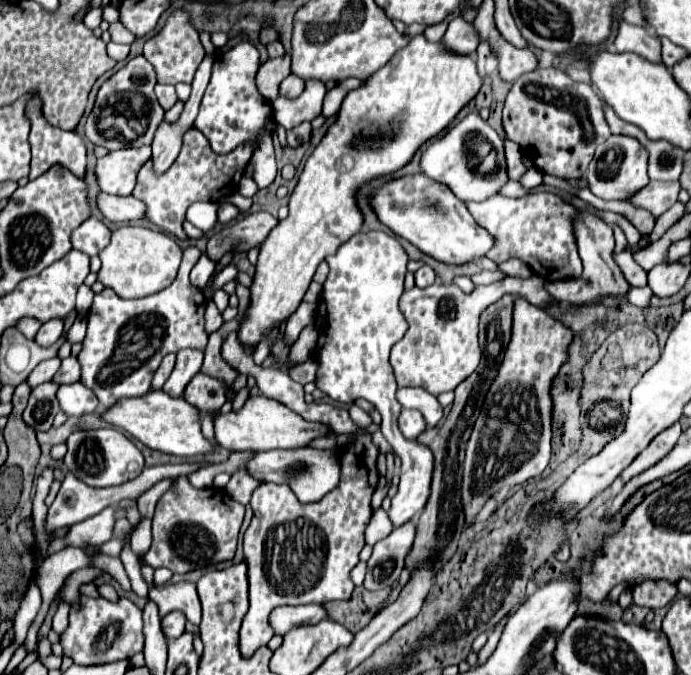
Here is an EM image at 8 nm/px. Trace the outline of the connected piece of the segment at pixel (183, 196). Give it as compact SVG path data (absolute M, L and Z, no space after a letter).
M190 128L182 138L182 150L180 150L174 166L168 172L164 172L162 176L156 176L156 174L152 174L150 162L144 164L144 168L140 168L138 184L136 184L136 190L132 192L132 196L140 198L148 206L146 218L150 222L154 222L162 230L184 240L186 234L182 230L182 222L184 222L188 206L198 200L216 202L216 198L220 198L220 196L234 194L238 190L238 184L244 176L244 170L246 170L254 150L256 150L256 144L246 142L246 144L240 144L234 152L220 156L210 148L210 142L206 140L204 134L200 134L196 128Z

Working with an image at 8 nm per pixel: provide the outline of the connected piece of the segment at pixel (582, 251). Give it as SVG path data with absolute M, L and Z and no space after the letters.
M578 210L574 216L574 236L576 236L578 254L584 262L582 278L576 278L570 282L546 282L544 288L548 290L550 296L554 296L556 300L562 300L562 302L584 304L584 302L594 300L596 296L602 296L604 306L620 306L624 302L624 298L620 298L620 296L626 294L628 282L624 280L624 274L620 272L620 268L612 260L612 252L614 252L612 228L602 220L596 222L596 216L592 212Z

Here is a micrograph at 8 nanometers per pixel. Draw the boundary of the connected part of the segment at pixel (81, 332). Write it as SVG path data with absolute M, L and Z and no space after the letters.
M78 316L76 322L74 322L74 326L68 332L68 342L72 342L72 344L74 342L82 342L84 336L86 336L86 324L88 324L86 316Z

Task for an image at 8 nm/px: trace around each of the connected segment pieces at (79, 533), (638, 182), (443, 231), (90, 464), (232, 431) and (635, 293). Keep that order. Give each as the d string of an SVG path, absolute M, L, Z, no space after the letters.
M104 508L100 514L96 514L90 520L78 522L70 528L70 534L64 538L54 538L50 546L50 554L62 550L64 546L78 546L78 548L96 548L112 538L114 522L116 522L116 510L114 508Z
M610 136L606 144L598 146L588 172L588 188L594 196L602 200L630 200L636 192L640 192L648 184L648 154L644 154L644 146L636 142L636 138L628 136Z
M424 174L402 176L382 184L372 192L370 208L394 234L446 264L466 264L470 260L478 260L492 248L492 236L476 224L464 202L460 202L446 186L432 182Z
M98 428L86 432L74 432L66 440L68 454L64 456L64 464L72 470L82 482L94 488L118 486L132 478L136 478L144 470L142 452L116 428Z
M250 396L240 410L230 410L226 414L214 414L214 442L230 452L238 450L274 450L274 448L304 448L316 436L324 436L330 430L320 424L304 422L298 414L292 414L286 406L272 402L264 396Z
M631 286L627 297L629 303L640 308L646 308L650 305L650 298L652 294L653 294L652 290L650 289L649 286L643 288Z

